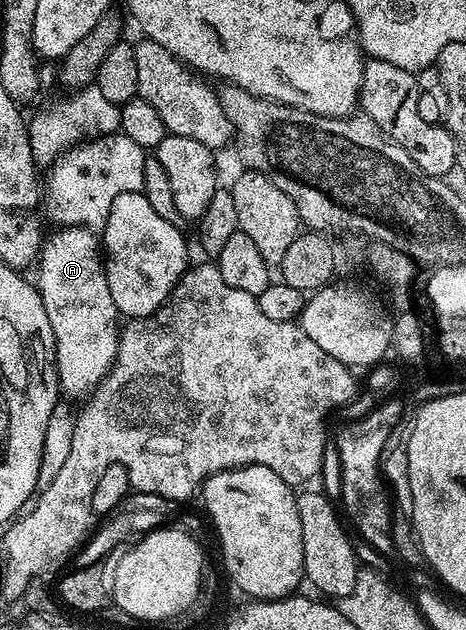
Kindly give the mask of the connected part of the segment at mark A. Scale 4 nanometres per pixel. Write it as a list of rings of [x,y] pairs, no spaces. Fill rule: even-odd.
[[[84,225],[65,227],[55,230],[55,235],[45,236],[40,254],[36,260],[38,279],[36,286],[42,298],[44,313],[48,315],[48,325],[54,334],[54,362],[58,373],[58,386],[61,394],[70,399],[85,400],[98,383],[110,372],[114,363],[118,336],[120,334],[120,316],[108,293],[108,281],[103,256],[100,254],[100,239]]]

